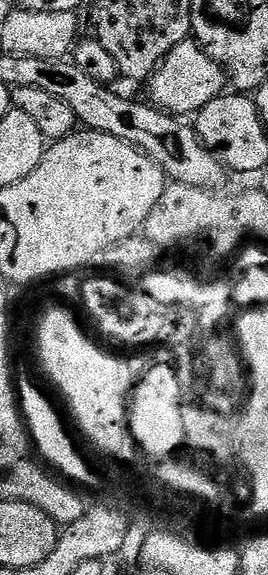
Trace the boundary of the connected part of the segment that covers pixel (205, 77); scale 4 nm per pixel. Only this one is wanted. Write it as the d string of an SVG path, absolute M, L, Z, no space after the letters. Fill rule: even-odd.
M195 39L178 43L174 51L165 55L147 82L147 96L151 104L173 115L195 115L206 103L221 96L226 89L226 74L224 69L210 55L206 55L203 45Z

